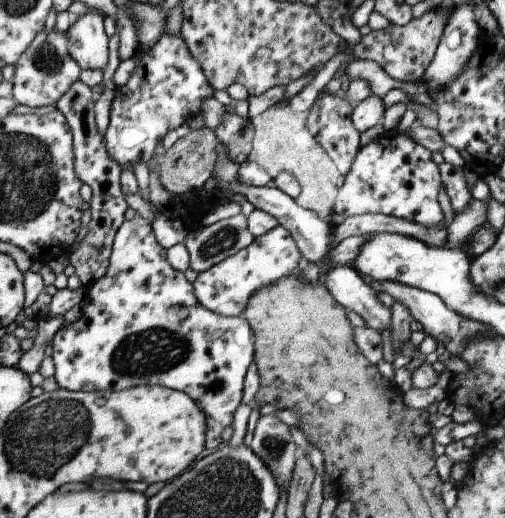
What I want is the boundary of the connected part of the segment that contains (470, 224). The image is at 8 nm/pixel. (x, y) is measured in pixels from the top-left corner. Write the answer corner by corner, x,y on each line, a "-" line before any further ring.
473,199
462,212
453,216
453,221
446,227
442,247
448,250
460,249
468,236
481,225
486,225
486,203

